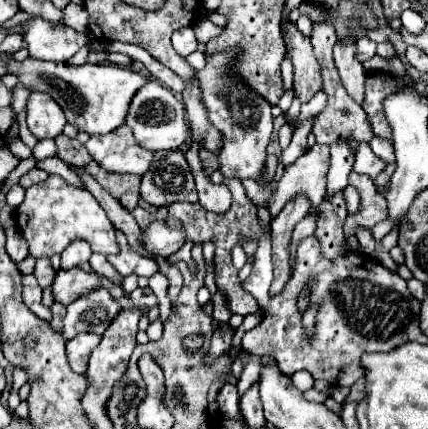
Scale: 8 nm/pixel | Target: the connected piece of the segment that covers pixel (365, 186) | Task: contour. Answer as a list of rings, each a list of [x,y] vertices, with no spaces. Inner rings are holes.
[[[351,172],[349,174],[349,184],[355,186],[361,194],[361,206],[357,210],[355,224],[363,226],[363,228],[373,228],[377,222],[387,218],[387,200],[383,194],[379,194],[375,190],[375,184],[371,178]]]

